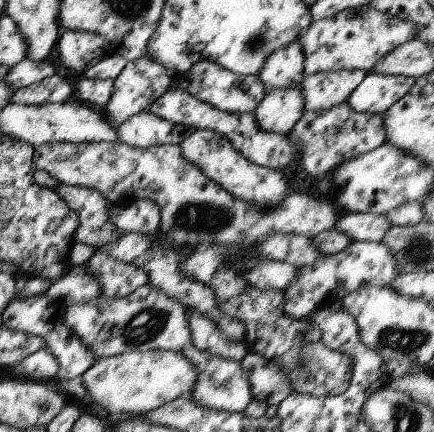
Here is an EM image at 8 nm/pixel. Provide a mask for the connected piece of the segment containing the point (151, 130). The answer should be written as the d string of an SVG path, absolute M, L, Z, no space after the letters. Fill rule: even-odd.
M141 111L123 121L116 128L117 140L129 147L147 149L155 145L180 145L194 129L185 125L173 125L153 113Z

